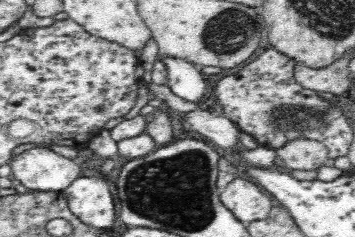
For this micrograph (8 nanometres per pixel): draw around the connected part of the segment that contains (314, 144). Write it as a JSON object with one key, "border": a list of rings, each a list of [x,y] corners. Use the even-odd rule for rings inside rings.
{"border":[[[308,138],[286,141],[284,146],[276,149],[276,154],[292,170],[317,170],[330,162],[324,143]]]}

